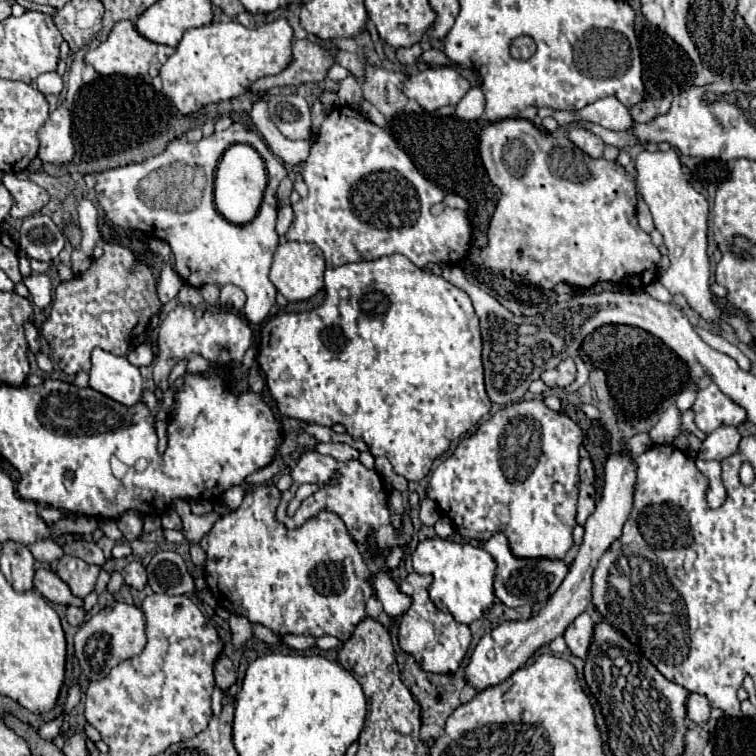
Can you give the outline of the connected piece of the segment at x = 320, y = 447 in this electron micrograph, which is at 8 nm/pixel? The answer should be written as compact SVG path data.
M316 442L314 446L298 446L292 452L292 458L298 460L304 452L320 452L320 454L328 454L336 460L354 460L358 458L358 450L354 450L348 444L324 444L324 442Z

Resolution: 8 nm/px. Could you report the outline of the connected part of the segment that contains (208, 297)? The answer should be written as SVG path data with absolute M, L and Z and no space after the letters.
M206 284L206 286L202 286L200 290L202 290L202 296L204 296L204 300L206 300L208 304L212 304L212 306L216 306L216 304L218 304L220 288L218 288L216 284Z

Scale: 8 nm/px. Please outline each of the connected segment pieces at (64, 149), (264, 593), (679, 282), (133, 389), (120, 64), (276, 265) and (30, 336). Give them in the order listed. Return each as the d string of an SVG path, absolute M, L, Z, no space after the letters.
M58 106L38 130L38 158L50 164L68 164L74 158L70 110Z
M264 484L252 488L238 510L224 514L212 530L200 540L206 552L204 576L210 592L222 608L230 614L246 616L252 624L262 624L270 628L276 636L286 634L310 634L310 636L336 636L346 642L358 622L366 618L366 600L374 596L372 574L366 566L362 550L350 540L346 526L332 512L320 512L310 518L298 530L286 530L274 520L274 512L280 500L280 490L274 484Z
M642 150L636 158L636 188L650 206L654 226L664 236L668 248L670 268L662 274L660 282L670 290L670 294L684 294L688 304L706 320L720 322L722 310L714 304L714 294L710 290L710 256L708 256L708 200L696 192L682 172L682 164L674 150Z
M100 348L92 352L90 388L128 408L142 398L142 378L138 368L124 356L114 356Z
M120 20L114 24L114 28L110 30L108 38L104 42L100 42L96 48L86 52L84 62L90 64L98 74L102 76L110 76L110 74L124 74L124 76L158 76L162 64L174 54L174 48L170 46L162 46L156 42L150 42L146 38L142 38L134 24L130 20Z
M286 242L276 248L272 268L270 268L270 282L276 286L276 290L288 300L288 302L300 302L312 298L322 286L324 286L324 274L326 264L322 250L314 244L300 244L300 242Z
M26 320L26 322L24 322L24 334L26 334L26 340L28 340L30 352L36 354L42 344L40 344L40 332L38 332L38 328L34 326L32 320Z

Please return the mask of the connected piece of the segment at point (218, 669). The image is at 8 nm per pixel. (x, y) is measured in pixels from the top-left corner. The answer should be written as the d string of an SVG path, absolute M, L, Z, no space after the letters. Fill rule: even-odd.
M220 654L218 660L214 662L214 678L216 678L216 686L230 688L236 682L236 670L232 660L226 654Z

